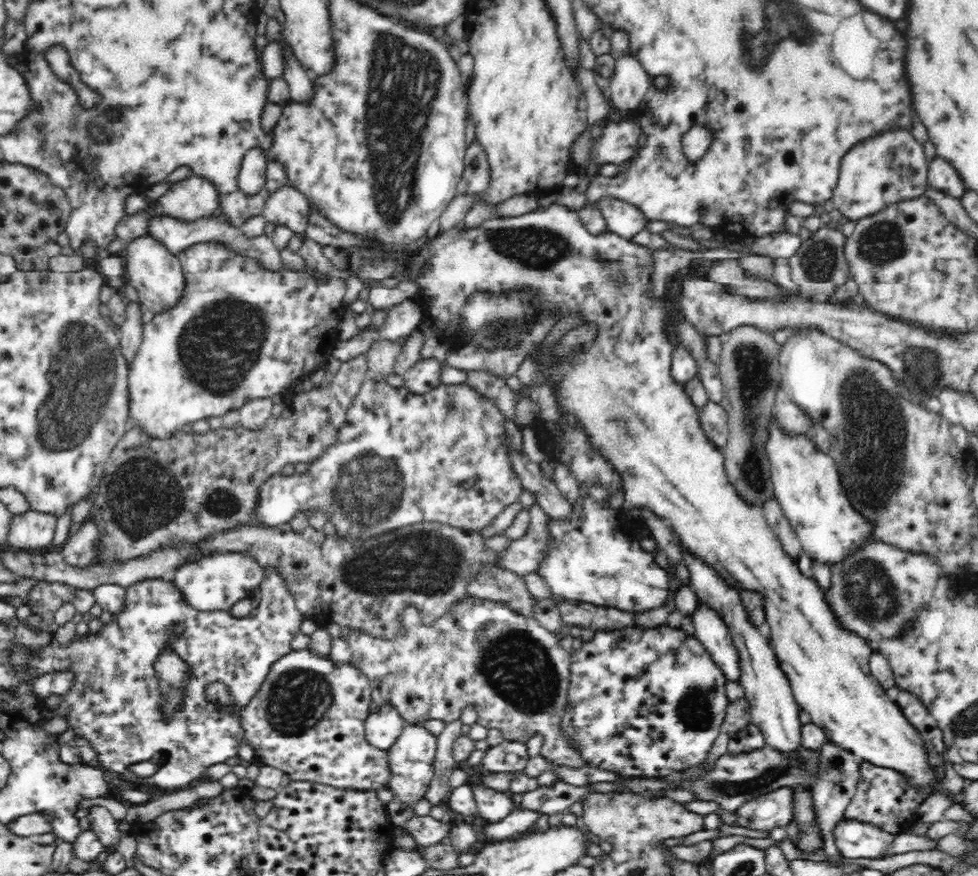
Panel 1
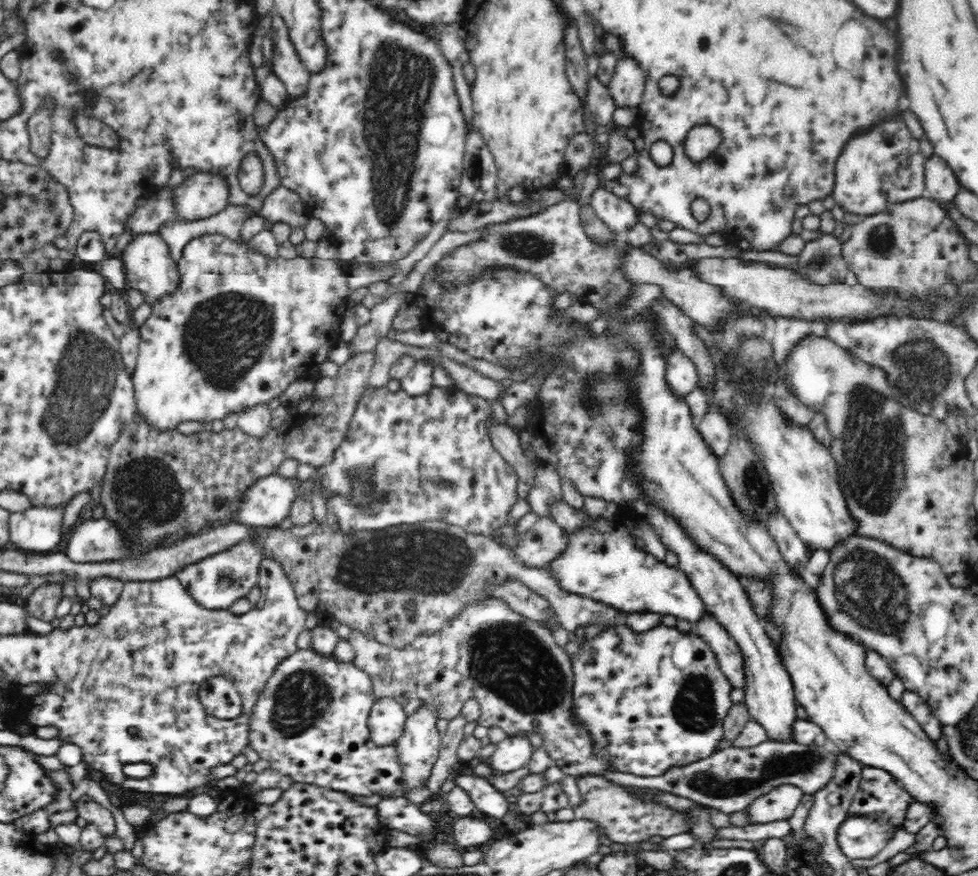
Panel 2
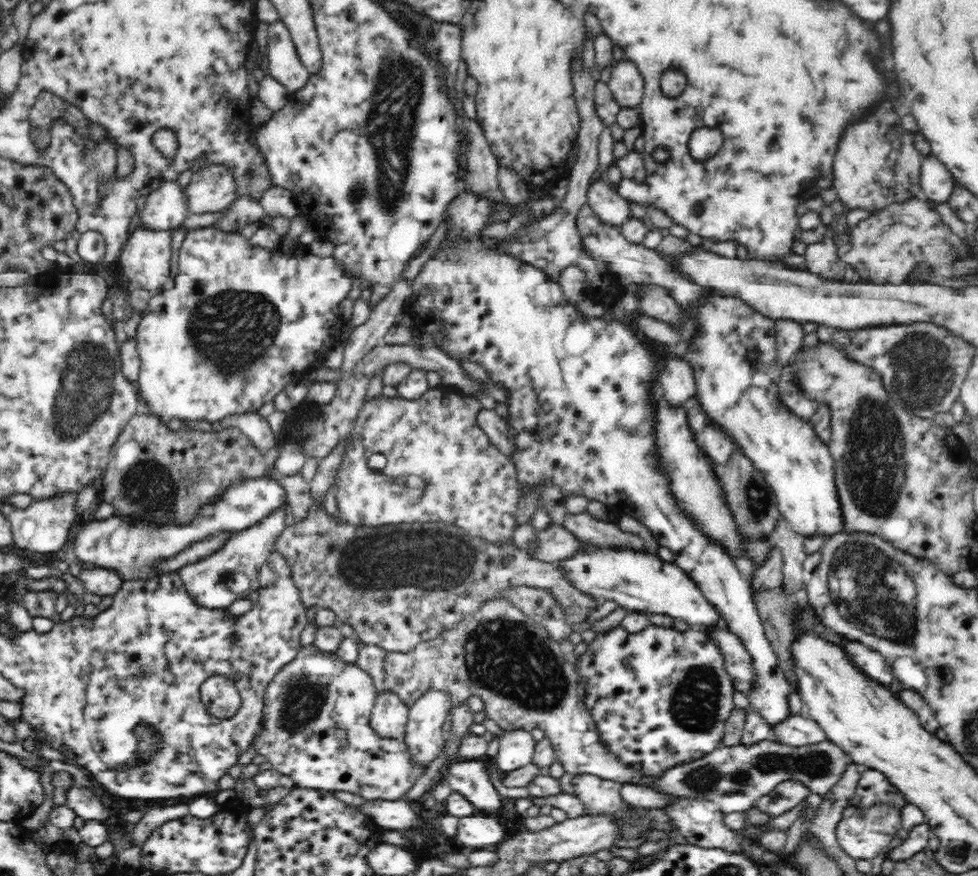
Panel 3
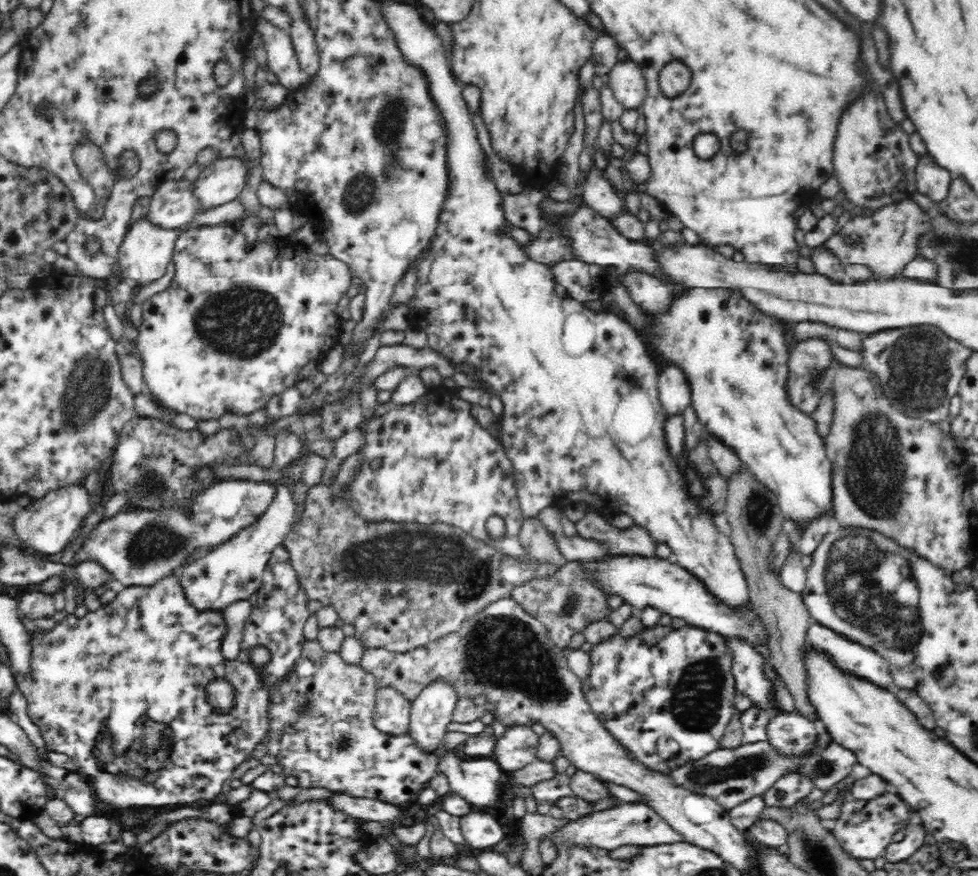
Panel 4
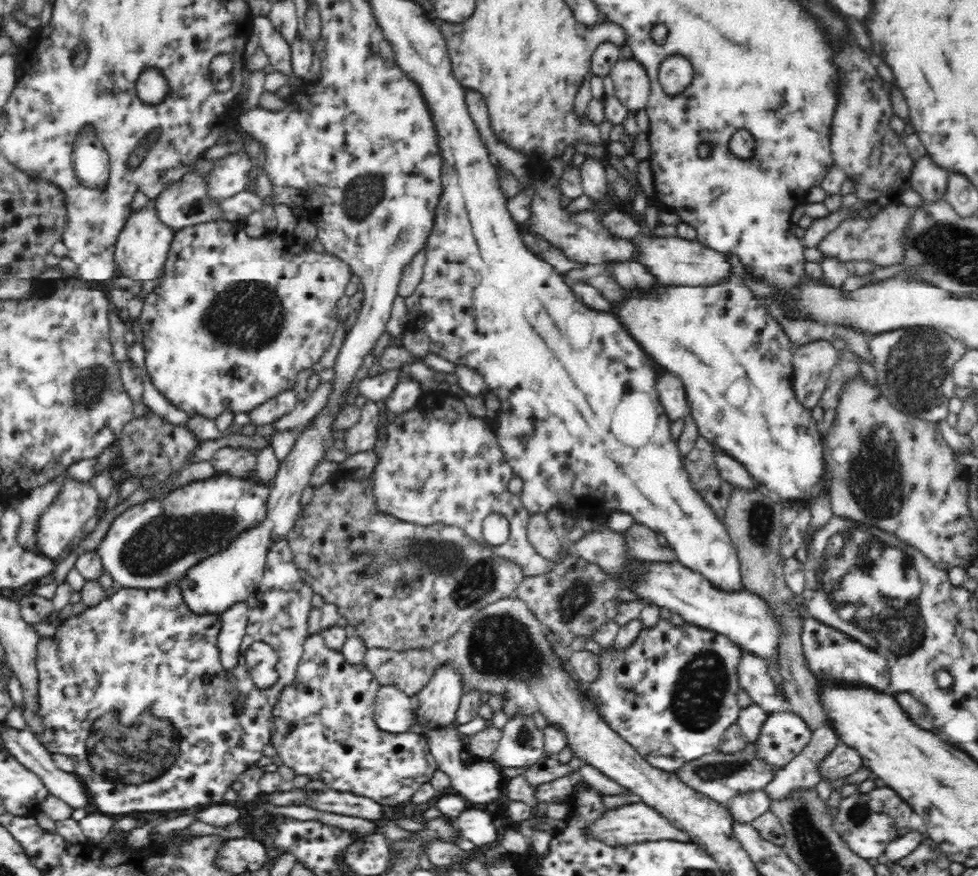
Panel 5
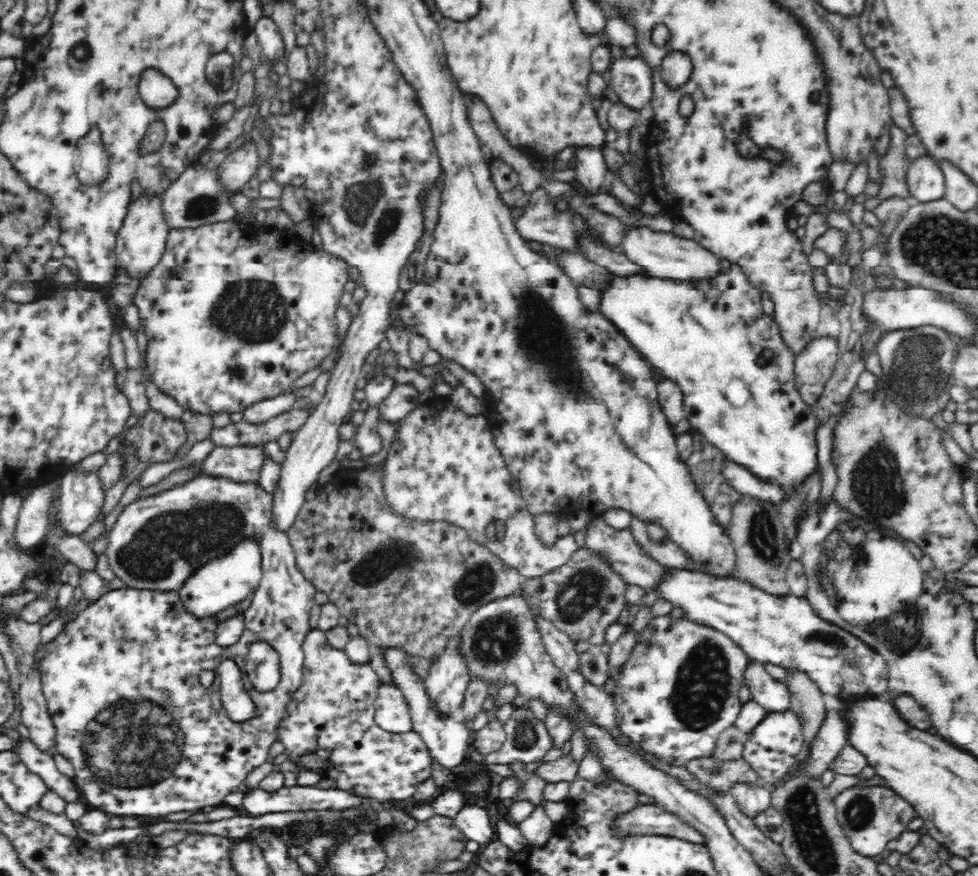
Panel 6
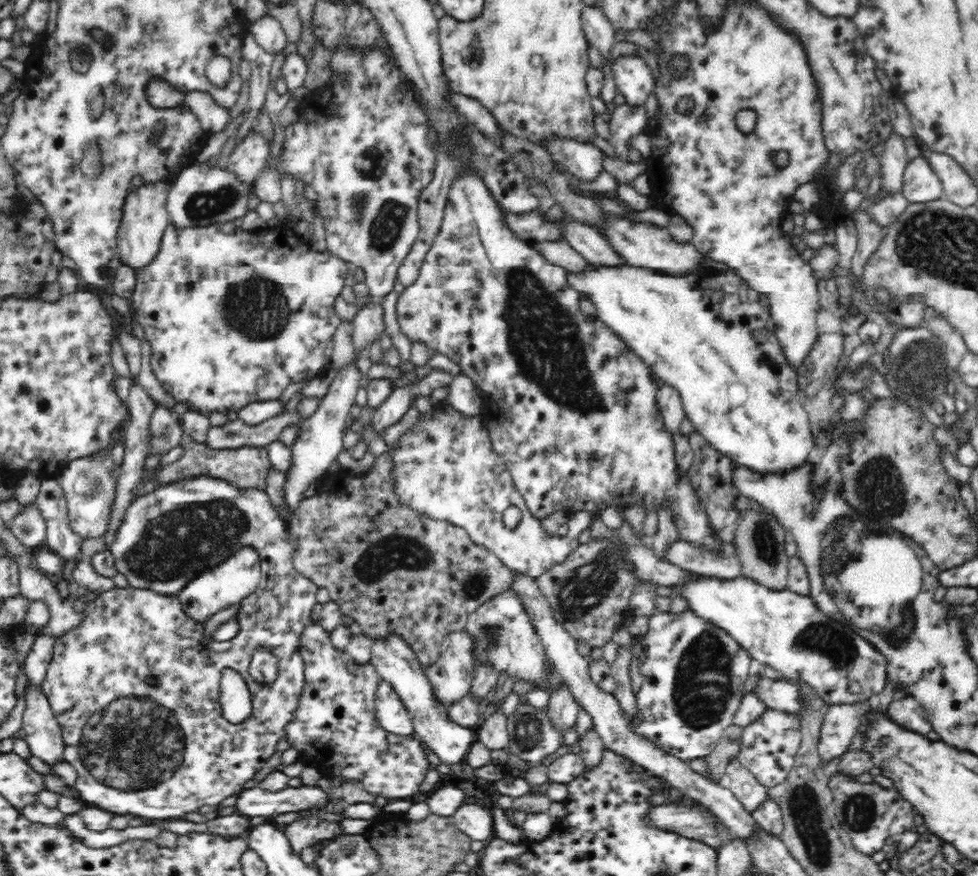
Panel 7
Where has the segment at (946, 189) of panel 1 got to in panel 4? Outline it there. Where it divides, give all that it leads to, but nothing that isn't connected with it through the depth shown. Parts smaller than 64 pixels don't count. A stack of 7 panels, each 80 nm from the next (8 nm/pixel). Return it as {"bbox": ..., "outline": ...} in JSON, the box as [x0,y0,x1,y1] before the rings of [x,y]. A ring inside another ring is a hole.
{"bbox":[915,155,952,203],"outline":[[[921,155],[915,168],[916,191],[930,200],[945,203],[952,173],[936,164],[933,158]]]}

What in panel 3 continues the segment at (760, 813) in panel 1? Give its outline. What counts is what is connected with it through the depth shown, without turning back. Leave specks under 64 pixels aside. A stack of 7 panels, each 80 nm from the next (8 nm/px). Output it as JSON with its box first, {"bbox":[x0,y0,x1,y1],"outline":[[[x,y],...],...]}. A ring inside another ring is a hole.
{"bbox":[755,779,812,817],"outline":[[[788,779],[779,782],[772,789],[772,792],[757,799],[755,807],[760,811],[772,813],[774,817],[777,817],[797,806],[805,800],[808,794],[812,794],[812,791],[804,782]]]}

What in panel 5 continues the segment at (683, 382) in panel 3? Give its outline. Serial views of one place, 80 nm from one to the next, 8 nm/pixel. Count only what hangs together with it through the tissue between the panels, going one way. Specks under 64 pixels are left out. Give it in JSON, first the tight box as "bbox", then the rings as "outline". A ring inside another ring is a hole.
{"bbox":[655,373,689,423],"outline":[[[664,373],[655,384],[664,415],[674,423],[689,416],[686,393],[680,379],[673,374]]]}

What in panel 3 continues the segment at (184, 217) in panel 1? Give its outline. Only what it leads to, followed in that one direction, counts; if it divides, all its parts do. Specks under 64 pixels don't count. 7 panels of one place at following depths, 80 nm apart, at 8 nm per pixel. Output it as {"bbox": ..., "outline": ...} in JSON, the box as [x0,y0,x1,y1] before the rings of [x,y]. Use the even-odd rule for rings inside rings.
{"bbox":[184,164,239,214],"outline":[[[226,164],[203,167],[192,174],[184,189],[192,214],[223,211],[239,197],[235,171]]]}

